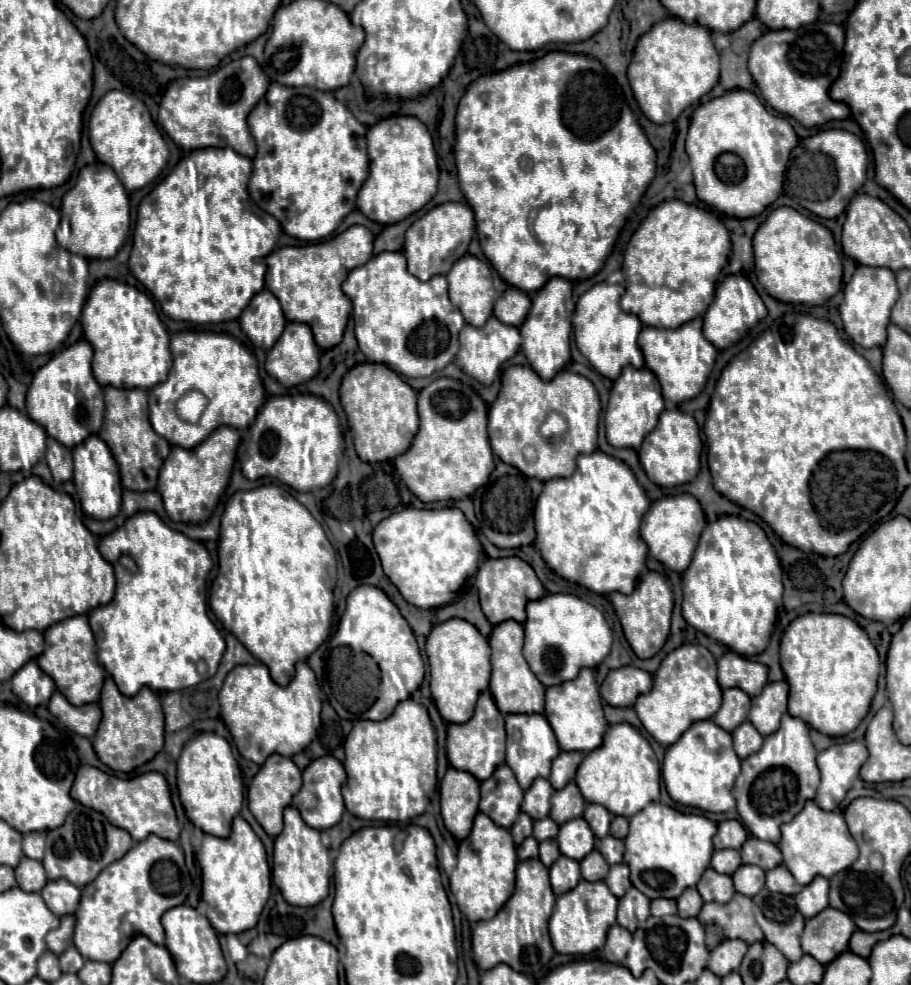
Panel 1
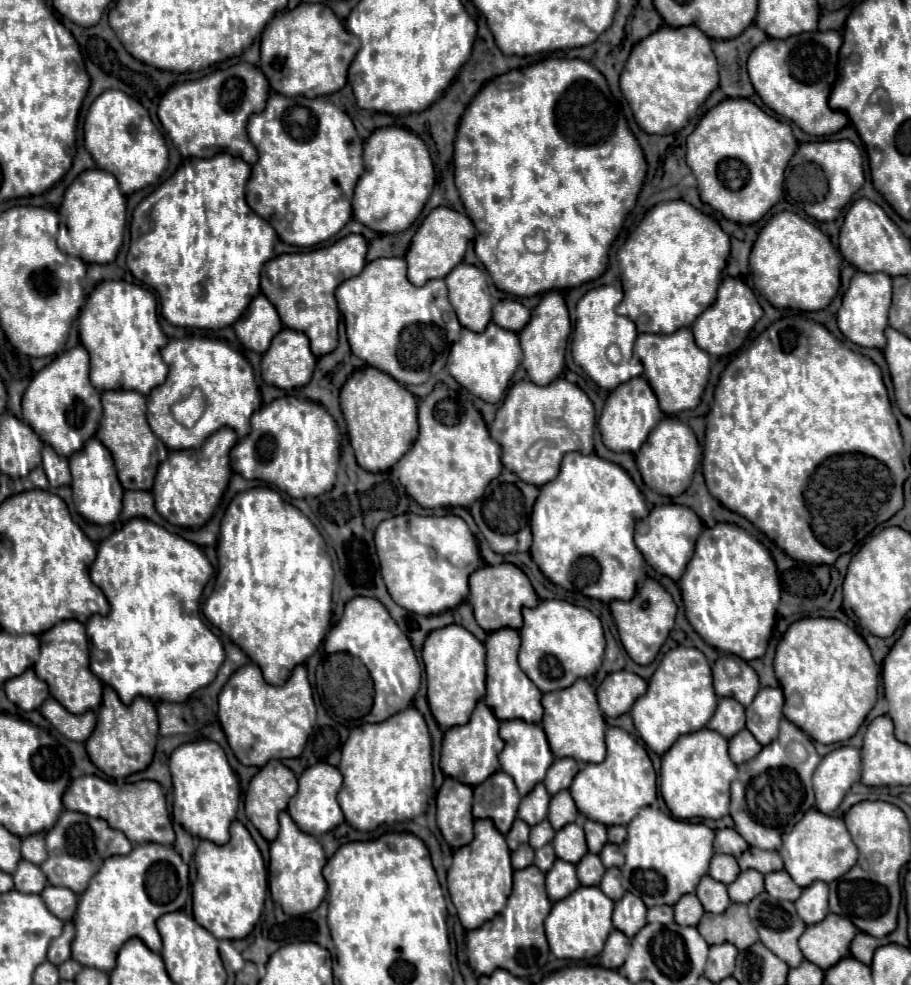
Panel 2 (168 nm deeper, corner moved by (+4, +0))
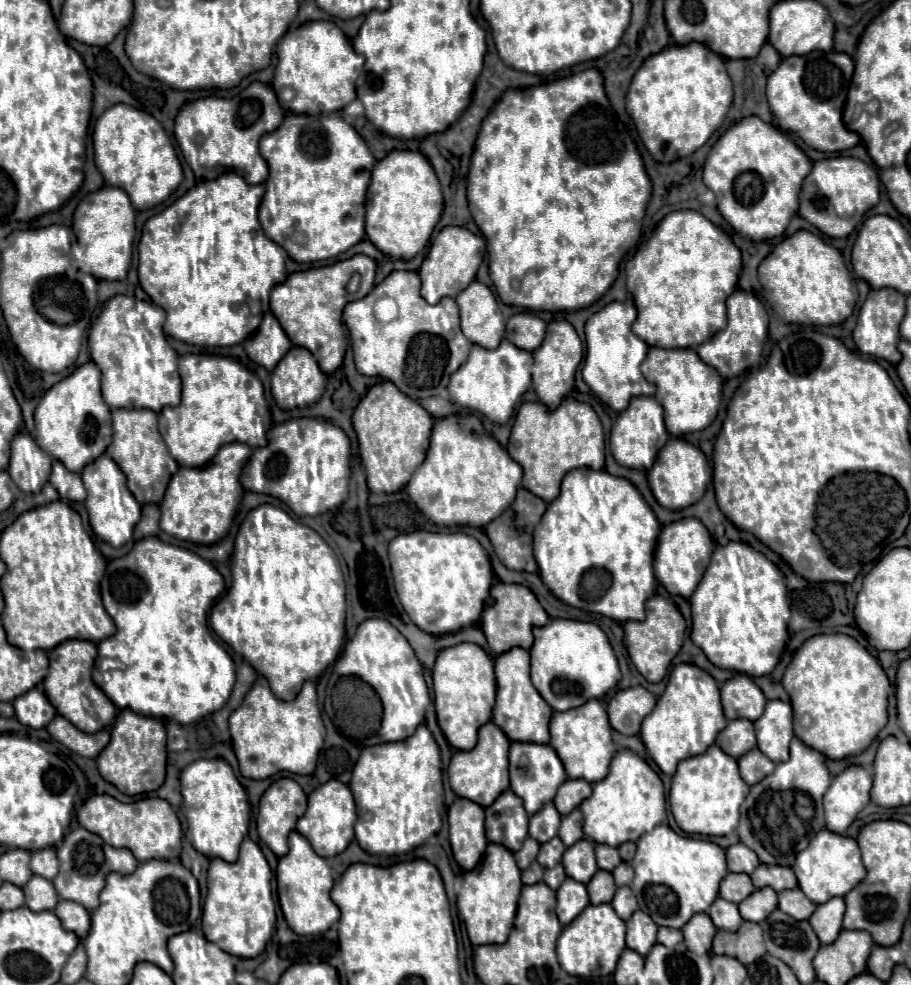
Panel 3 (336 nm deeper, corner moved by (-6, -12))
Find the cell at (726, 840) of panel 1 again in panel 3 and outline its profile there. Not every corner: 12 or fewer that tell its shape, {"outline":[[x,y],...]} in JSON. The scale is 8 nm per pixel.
{"outline":[[738,842],[726,850],[730,872],[752,874],[754,850]]}

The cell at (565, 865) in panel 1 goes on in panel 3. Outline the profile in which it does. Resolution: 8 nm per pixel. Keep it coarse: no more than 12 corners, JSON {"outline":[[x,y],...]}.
{"outline":[[572,878],[562,882],[556,914],[570,924],[590,904],[586,886]]}

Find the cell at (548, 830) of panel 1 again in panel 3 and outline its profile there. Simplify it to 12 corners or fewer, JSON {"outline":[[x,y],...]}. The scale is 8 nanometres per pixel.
{"outline":[[560,838],[540,846],[538,864],[554,868],[564,850]]}

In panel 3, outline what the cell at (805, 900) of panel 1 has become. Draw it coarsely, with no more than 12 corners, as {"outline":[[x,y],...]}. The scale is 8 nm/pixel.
{"outline":[[844,898],[820,904],[810,924],[822,944],[842,930]]}

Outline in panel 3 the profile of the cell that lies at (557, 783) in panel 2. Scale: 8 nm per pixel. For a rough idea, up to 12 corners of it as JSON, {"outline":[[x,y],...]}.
{"outline":[[566,780],[554,798],[560,816],[592,792],[586,780]]}

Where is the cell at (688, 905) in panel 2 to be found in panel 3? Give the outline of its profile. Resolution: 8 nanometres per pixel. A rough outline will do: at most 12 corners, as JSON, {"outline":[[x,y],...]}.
{"outline":[[708,914],[682,928],[690,952],[710,954],[716,928]]}

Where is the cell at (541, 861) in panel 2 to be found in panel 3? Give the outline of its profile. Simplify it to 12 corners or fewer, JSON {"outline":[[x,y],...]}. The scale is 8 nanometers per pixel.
{"outline":[[560,864],[544,870],[544,882],[558,890],[566,874]]}

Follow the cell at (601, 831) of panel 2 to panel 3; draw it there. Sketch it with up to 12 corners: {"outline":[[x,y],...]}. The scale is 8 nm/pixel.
{"outline":[[596,844],[598,868],[612,872],[622,860],[618,850]]}

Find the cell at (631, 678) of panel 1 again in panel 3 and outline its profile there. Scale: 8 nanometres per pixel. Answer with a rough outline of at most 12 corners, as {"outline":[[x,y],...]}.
{"outline":[[642,686],[608,702],[610,726],[636,736],[656,698]]}

